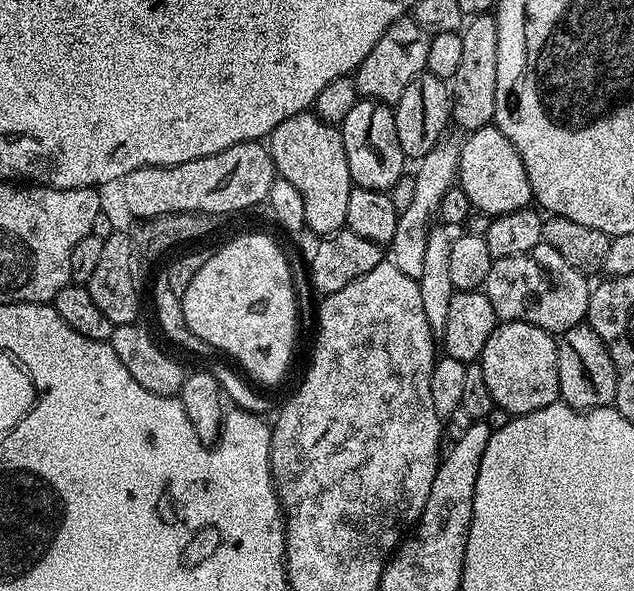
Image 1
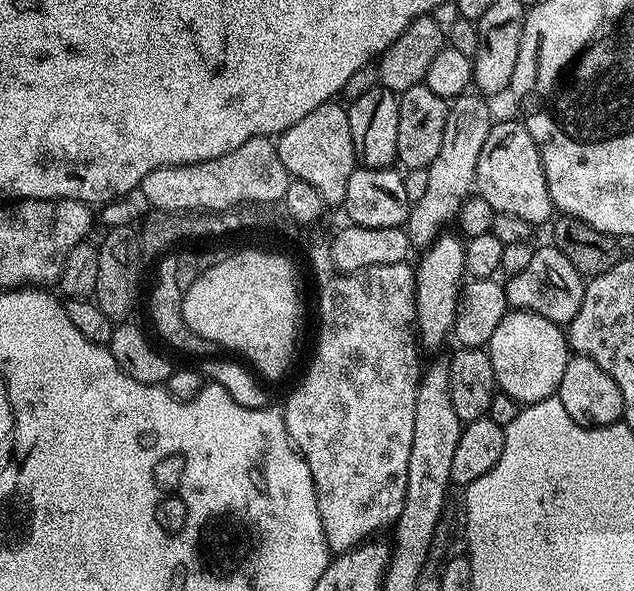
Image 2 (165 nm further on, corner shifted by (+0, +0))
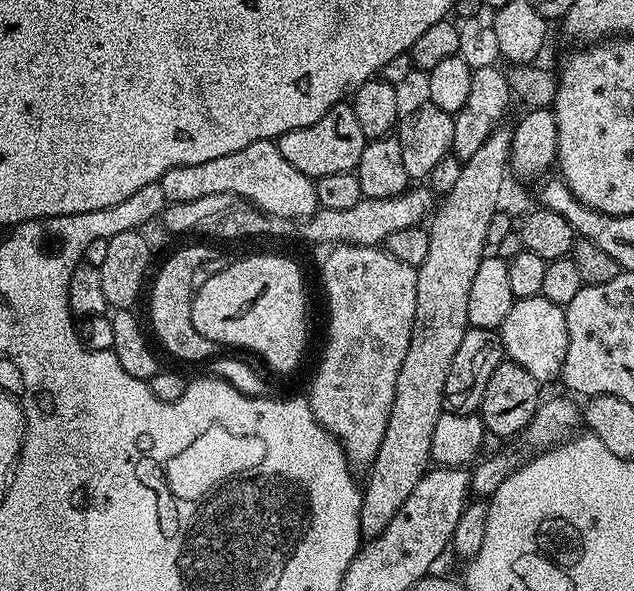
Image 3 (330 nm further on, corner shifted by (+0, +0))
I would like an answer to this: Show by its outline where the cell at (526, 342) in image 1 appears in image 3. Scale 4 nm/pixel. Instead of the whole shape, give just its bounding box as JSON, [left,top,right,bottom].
[498,294,568,382]

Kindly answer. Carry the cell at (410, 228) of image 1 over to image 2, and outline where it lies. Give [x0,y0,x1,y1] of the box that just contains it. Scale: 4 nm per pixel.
[406,90,494,246]

